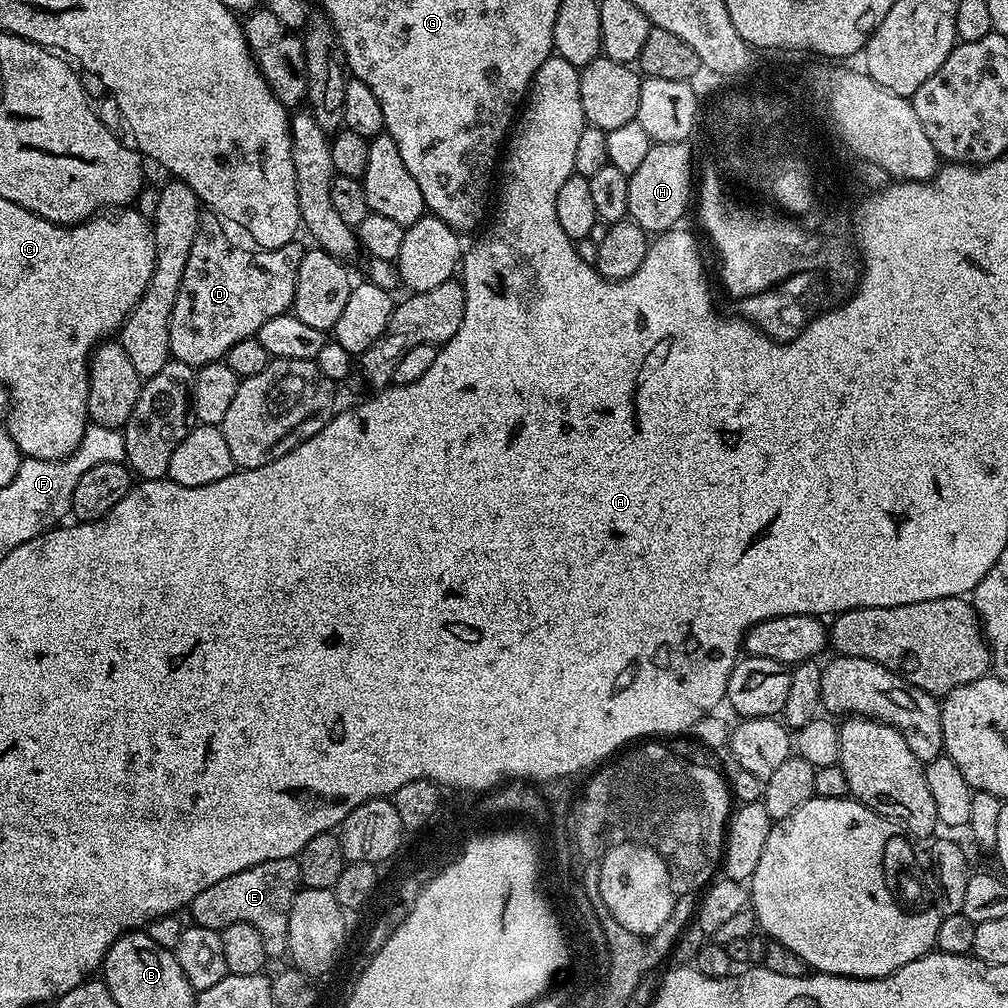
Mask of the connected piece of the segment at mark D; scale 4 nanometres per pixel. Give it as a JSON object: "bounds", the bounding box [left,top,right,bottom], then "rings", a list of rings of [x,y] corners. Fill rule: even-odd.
{"bounds":[170,215,305,370],"rings":[[[201,215],[200,229],[194,238],[194,246],[190,246],[190,258],[186,258],[182,286],[178,286],[178,298],[174,298],[174,310],[170,318],[170,356],[171,359],[186,362],[193,370],[203,364],[223,361],[234,342],[242,342],[246,338],[256,336],[260,327],[270,322],[270,318],[278,318],[291,309],[298,266],[305,253],[305,249],[299,248],[299,243],[296,242],[281,248],[247,252],[244,248],[235,248],[228,241],[223,226],[225,227],[219,215]]]}

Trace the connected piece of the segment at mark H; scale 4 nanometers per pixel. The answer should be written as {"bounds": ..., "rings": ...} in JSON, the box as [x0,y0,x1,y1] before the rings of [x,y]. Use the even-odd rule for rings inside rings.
{"bounds":[627,143,694,234],"rings":[[[653,143],[650,154],[638,165],[638,170],[628,177],[629,206],[627,215],[642,231],[663,234],[679,225],[684,211],[689,211],[688,199],[694,196],[694,158],[687,143]]]}

